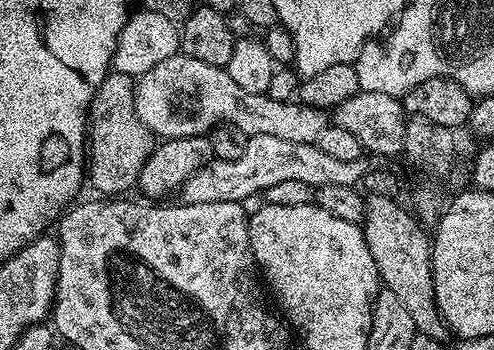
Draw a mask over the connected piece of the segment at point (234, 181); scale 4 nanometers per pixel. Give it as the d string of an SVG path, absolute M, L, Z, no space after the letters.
M266 134L252 135L246 141L243 152L236 160L213 158L200 166L185 182L181 183L180 201L191 204L223 204L224 202L244 203L252 194L260 195L271 184L280 184L282 180L300 180L314 188L327 184L357 186L371 169L368 157L355 160L335 160L327 156L312 142L283 140L280 136Z

